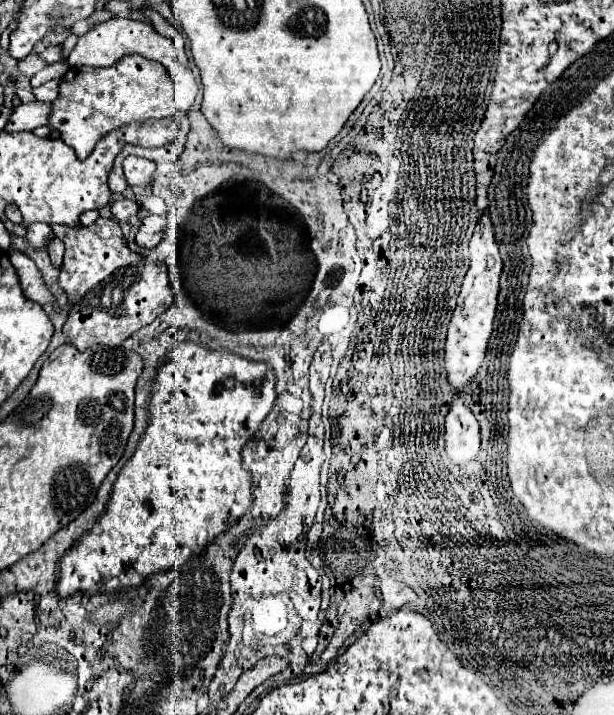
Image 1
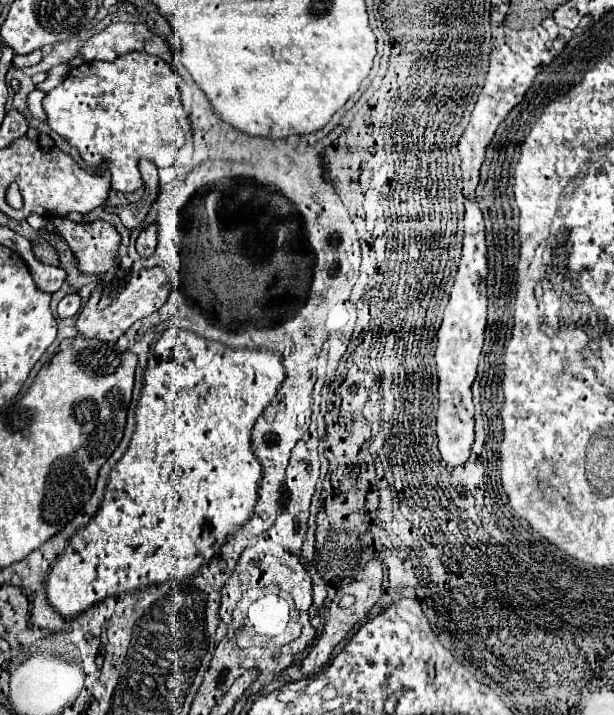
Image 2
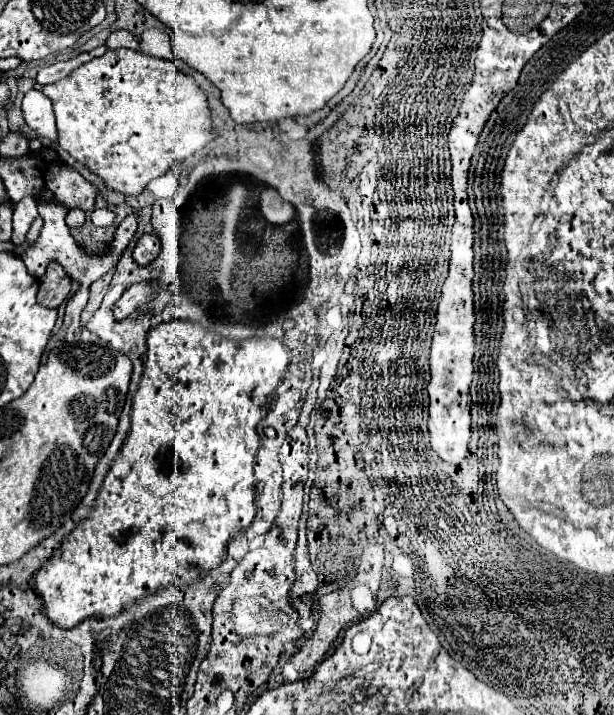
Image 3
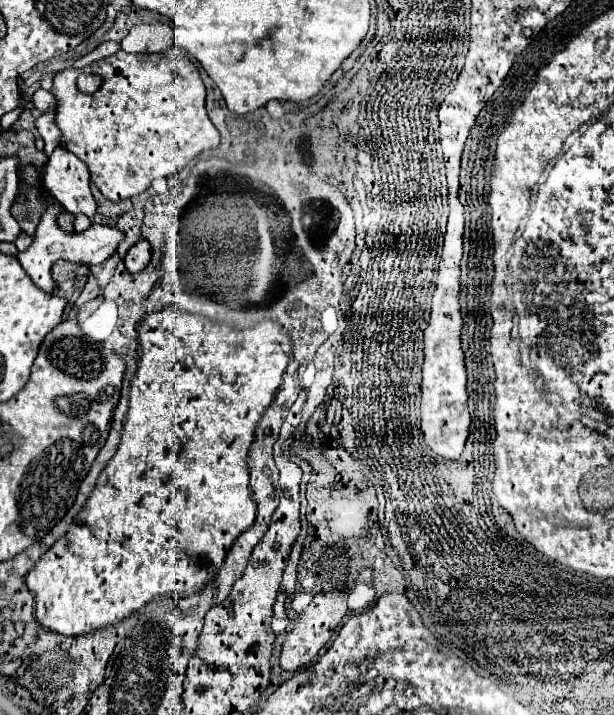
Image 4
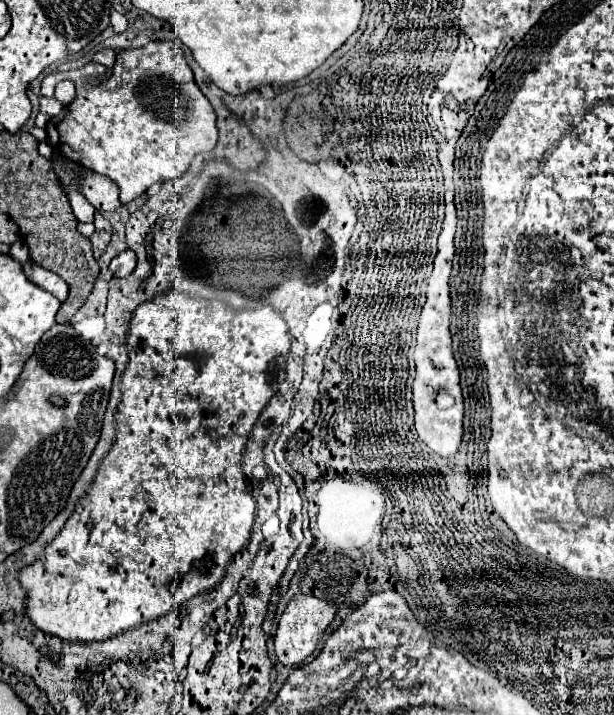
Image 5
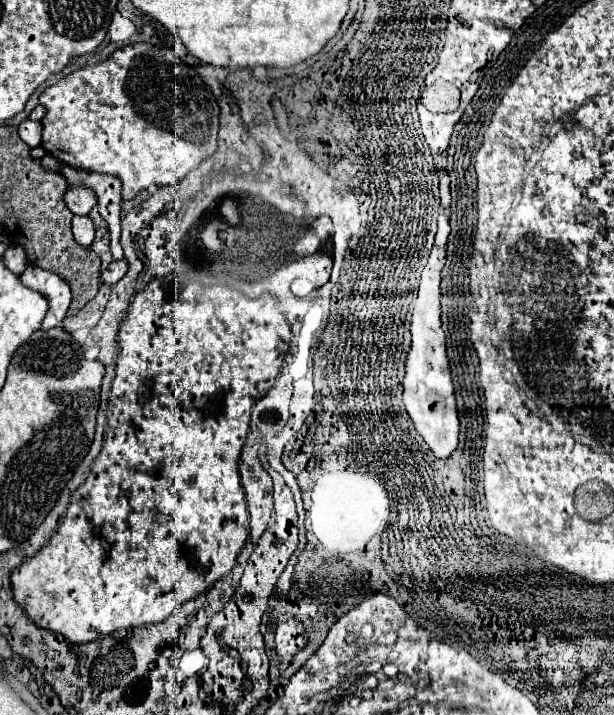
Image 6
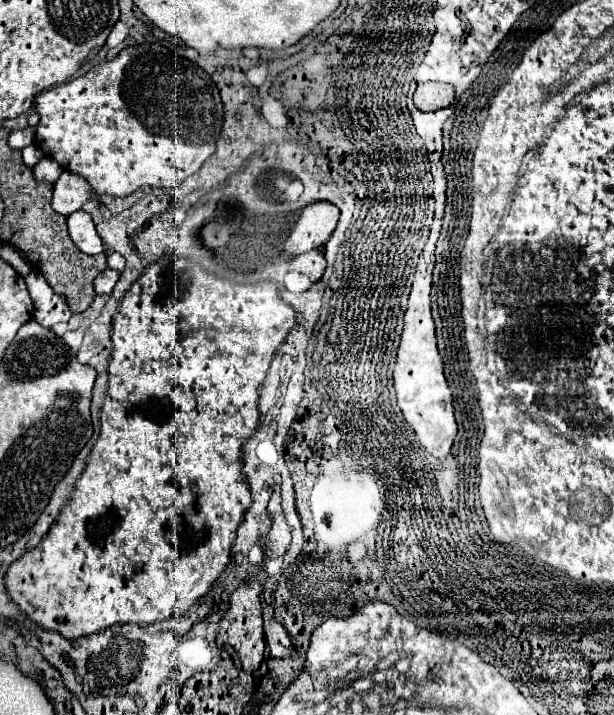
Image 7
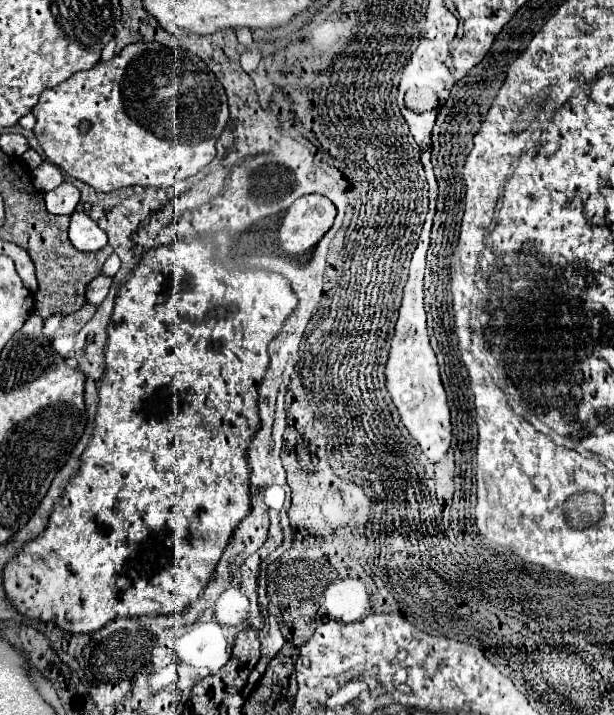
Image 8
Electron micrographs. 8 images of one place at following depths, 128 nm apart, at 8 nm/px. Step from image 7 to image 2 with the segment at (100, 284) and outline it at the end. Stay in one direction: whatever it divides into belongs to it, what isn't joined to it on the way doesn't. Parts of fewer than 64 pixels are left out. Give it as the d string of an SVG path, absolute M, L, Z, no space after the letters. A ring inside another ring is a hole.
M148 224L136 240L136 250L144 256L152 256L156 250L156 244L158 244L158 224Z

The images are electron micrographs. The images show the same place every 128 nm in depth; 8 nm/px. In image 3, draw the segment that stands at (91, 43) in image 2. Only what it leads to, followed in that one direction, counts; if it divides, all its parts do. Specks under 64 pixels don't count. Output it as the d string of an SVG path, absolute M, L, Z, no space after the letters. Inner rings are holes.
M116 30L106 38L106 46L108 46L108 50L114 50L114 48L140 50L140 40L128 30Z

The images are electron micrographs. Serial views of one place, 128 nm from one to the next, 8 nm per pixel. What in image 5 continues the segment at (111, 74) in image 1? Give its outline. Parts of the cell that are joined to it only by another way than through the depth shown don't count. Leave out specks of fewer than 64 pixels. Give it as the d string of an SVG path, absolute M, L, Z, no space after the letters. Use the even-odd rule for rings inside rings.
M168 40L150 42L144 48L128 48L116 54L116 64L112 68L110 80L100 86L88 86L86 78L94 74L104 74L106 68L100 64L86 64L70 72L54 72L42 80L42 96L54 94L54 84L60 80L70 80L76 86L76 98L64 108L62 120L50 120L46 124L48 142L58 156L64 156L82 168L88 168L100 176L110 178L120 188L120 202L128 204L144 194L156 182L168 182L180 178L190 166L192 158L200 152L210 152L216 148L218 130L216 114L194 82L194 72L184 60L178 44Z

